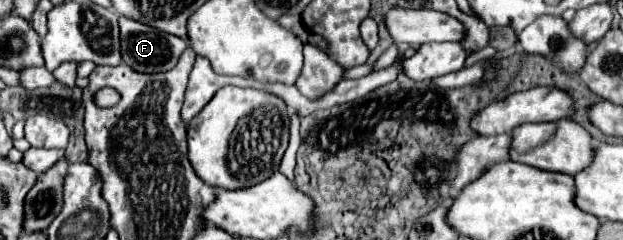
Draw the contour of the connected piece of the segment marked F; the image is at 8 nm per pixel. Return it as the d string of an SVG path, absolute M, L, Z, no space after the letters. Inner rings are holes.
M119 16L119 26L121 26L121 60L127 66L131 66L135 72L143 72L143 74L167 72L175 68L179 56L187 48L187 42L183 38L167 34L163 30L157 30L153 26L147 26L127 16Z

